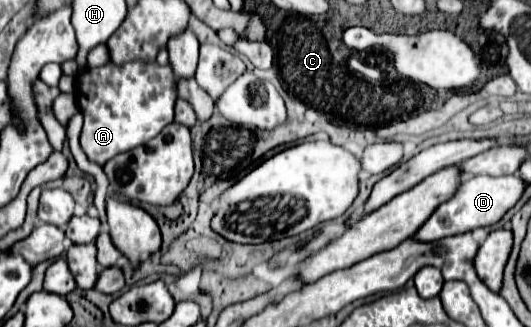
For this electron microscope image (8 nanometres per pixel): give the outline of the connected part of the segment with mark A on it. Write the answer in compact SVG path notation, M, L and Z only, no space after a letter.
M131 61L121 67L107 63L105 67L85 69L75 83L77 105L85 117L81 131L81 149L87 159L105 165L119 153L131 147L145 145L165 125L173 121L173 107L177 99L175 75L171 67L159 67L153 63Z

